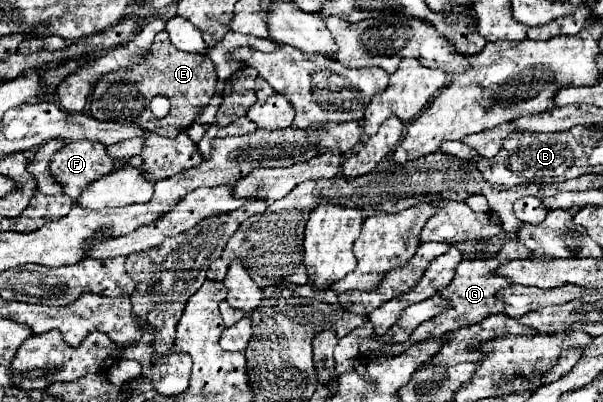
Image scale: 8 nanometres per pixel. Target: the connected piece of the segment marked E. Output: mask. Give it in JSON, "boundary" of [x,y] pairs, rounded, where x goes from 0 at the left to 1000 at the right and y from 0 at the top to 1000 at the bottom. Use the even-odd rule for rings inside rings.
{"boundary":[[[275,75],[259,85],[250,114],[250,144],[214,174],[174,184],[158,209],[151,249],[151,289],[161,299],[194,299],[194,303],[224,303],[244,318],[257,318],[247,254],[254,239],[270,234],[284,249],[284,279],[270,294],[270,338],[294,338],[310,323],[327,299],[327,284],[347,259],[357,234],[360,184],[343,139],[310,134],[294,124]]]}

